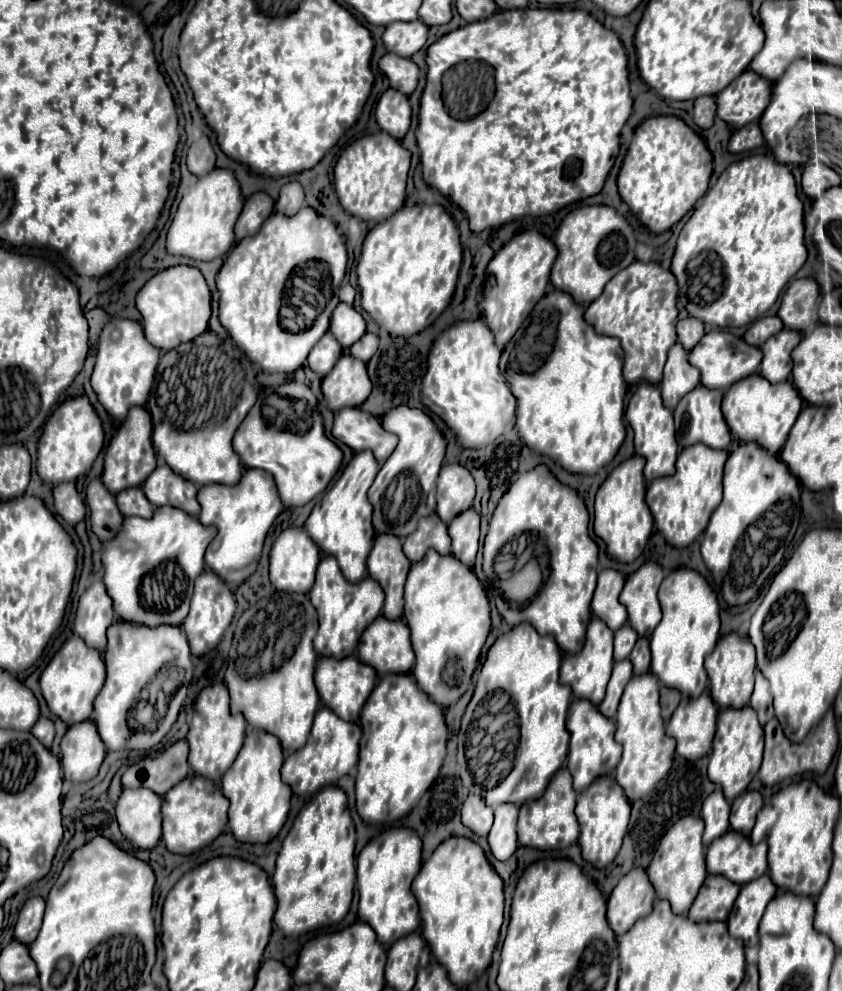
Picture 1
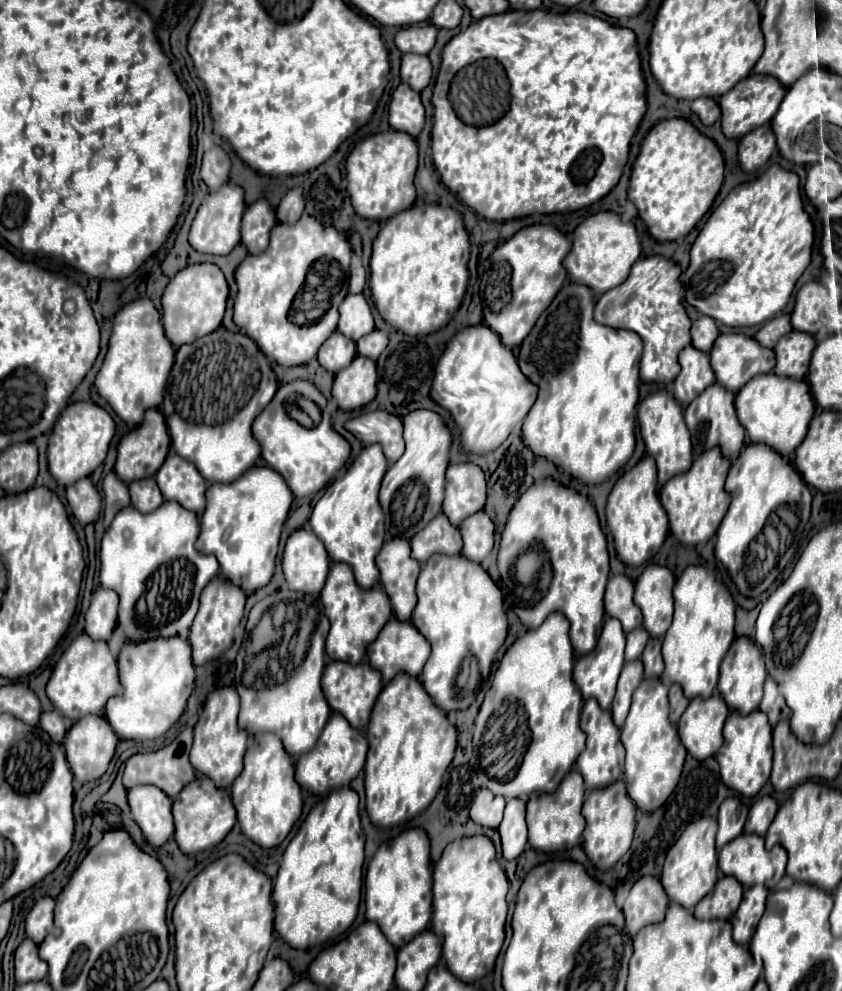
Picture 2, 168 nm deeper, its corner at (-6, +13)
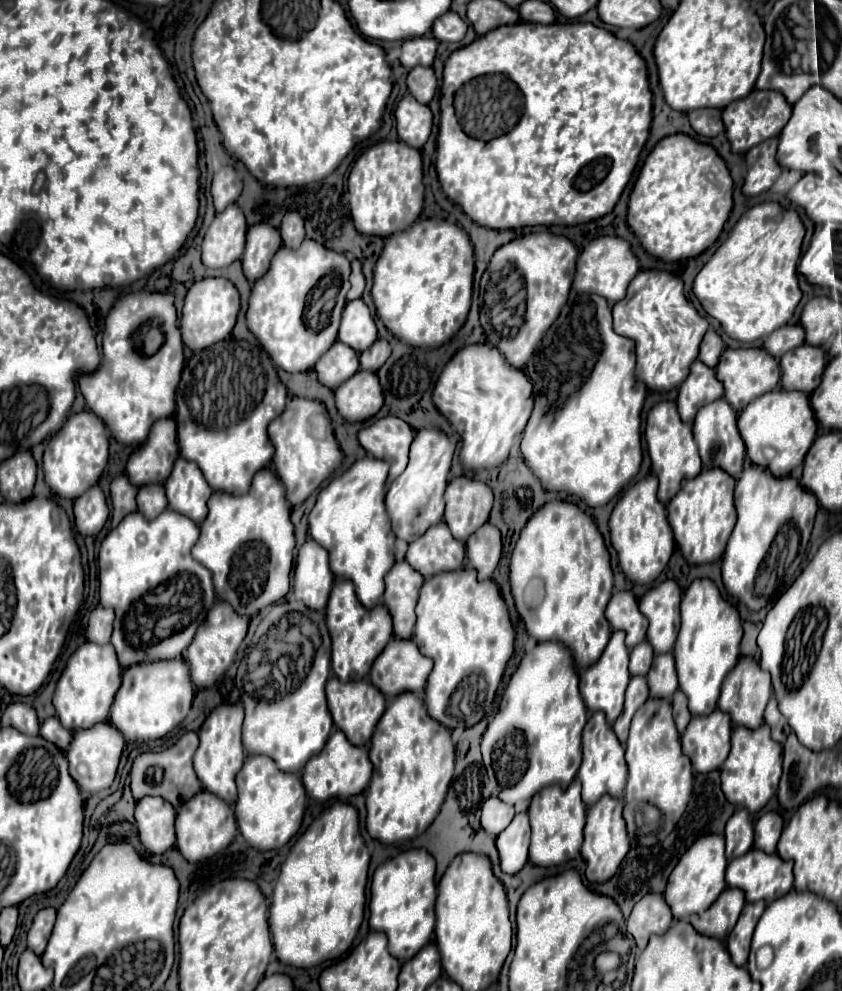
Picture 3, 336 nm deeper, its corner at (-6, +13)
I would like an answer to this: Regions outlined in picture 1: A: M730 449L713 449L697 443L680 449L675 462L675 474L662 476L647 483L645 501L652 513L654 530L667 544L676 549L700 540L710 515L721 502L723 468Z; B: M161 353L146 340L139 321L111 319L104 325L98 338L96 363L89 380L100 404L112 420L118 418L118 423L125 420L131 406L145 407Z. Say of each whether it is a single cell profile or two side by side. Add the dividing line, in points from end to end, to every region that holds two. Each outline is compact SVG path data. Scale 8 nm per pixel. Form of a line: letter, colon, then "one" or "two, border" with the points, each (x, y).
A: one
B: one

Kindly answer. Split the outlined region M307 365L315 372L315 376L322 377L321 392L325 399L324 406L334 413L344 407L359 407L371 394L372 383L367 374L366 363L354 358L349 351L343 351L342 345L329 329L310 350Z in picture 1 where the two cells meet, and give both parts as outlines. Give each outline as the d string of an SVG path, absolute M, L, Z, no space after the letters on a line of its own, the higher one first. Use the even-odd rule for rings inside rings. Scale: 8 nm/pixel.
M328 329L310 350L307 365L315 372L315 376L323 377L328 374L329 370L332 370L341 354L343 354L342 345L337 342L336 337Z
M343 351L332 370L321 379L324 406L334 413L344 407L359 407L371 394L366 363L349 351Z

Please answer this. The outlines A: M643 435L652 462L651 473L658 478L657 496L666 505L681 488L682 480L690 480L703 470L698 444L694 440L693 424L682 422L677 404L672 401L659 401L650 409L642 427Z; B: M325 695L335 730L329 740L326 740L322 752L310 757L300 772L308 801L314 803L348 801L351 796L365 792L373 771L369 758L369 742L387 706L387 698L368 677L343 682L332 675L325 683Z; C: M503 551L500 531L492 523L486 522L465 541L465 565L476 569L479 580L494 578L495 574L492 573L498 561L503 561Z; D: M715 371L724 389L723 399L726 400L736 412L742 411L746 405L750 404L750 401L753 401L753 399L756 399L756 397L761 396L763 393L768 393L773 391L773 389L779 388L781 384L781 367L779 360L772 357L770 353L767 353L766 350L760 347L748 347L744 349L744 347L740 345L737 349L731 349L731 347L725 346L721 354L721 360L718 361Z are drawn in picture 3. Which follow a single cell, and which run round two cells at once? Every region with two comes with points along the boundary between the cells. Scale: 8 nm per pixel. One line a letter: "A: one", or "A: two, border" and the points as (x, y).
A: one
B: two, border (335, 728), (338, 728), (352, 743), (363, 744), (367, 747)
C: one
D: one

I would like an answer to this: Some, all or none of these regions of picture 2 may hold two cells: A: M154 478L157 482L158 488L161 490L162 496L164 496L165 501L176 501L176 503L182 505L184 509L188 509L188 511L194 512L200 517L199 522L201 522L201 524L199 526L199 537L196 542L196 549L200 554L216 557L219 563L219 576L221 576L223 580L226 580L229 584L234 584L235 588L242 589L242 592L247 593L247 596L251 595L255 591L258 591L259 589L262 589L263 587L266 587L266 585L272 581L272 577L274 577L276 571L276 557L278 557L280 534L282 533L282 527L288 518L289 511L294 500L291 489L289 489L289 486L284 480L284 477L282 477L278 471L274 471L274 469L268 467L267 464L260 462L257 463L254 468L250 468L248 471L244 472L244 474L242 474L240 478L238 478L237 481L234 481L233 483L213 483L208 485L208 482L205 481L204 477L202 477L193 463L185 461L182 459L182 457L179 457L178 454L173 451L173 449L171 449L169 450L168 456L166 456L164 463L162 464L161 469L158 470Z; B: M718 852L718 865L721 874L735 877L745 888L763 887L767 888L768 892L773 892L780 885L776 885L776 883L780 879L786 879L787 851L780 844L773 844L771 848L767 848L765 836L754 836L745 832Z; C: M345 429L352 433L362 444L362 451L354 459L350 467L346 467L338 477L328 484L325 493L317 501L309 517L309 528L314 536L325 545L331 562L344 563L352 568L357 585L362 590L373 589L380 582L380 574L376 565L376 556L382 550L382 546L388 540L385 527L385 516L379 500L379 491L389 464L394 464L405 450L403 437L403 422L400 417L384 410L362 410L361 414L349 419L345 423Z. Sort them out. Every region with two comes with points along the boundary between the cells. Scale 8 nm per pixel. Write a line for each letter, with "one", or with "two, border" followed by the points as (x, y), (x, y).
A: two, border (208, 485), (204, 491), (205, 507), (200, 516)
B: one
C: two, border (363, 446), (376, 443), (389, 463)

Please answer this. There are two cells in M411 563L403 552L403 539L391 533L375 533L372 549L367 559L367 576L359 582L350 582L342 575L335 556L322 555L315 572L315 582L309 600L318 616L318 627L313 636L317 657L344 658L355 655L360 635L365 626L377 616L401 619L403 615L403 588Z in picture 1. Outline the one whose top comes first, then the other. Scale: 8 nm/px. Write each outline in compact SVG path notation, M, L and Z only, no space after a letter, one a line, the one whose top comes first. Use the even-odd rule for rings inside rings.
M375 533L367 559L367 576L374 578L384 589L381 613L388 619L403 615L403 588L411 563L403 552L403 539L391 533Z
M322 555L315 572L315 582L309 592L309 600L318 616L318 627L313 636L317 657L335 656L344 658L355 655L360 635L365 626L381 616L384 604L384 589L374 578L365 576L359 582L350 582L342 575L335 556Z

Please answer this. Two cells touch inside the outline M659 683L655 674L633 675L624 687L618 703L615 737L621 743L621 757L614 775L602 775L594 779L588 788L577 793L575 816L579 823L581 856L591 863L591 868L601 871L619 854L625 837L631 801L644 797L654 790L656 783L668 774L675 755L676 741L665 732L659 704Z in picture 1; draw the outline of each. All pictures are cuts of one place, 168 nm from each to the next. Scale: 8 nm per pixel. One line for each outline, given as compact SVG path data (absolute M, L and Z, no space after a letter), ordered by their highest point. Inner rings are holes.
M655 674L633 675L624 687L618 703L615 737L621 743L621 757L614 773L616 782L622 786L629 801L644 797L654 790L656 783L668 774L675 755L676 741L665 732L659 704L659 683Z
M602 775L594 779L588 788L577 793L575 816L579 823L579 843L581 856L591 863L591 868L601 871L611 864L619 854L625 837L631 814L631 803L624 789L614 775Z

